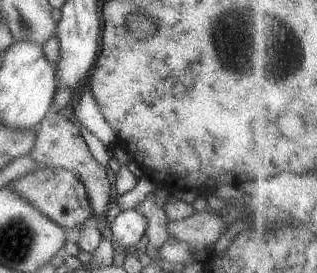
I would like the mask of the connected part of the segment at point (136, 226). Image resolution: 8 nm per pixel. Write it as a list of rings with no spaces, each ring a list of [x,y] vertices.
[[[133,208],[120,210],[108,229],[116,249],[129,251],[134,249],[135,244],[143,236],[145,226],[146,218],[137,212],[137,208]]]

